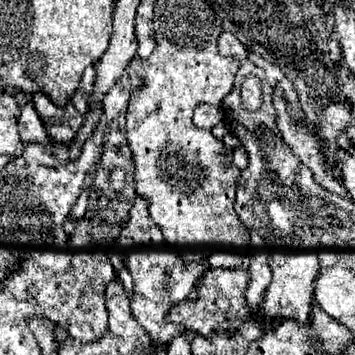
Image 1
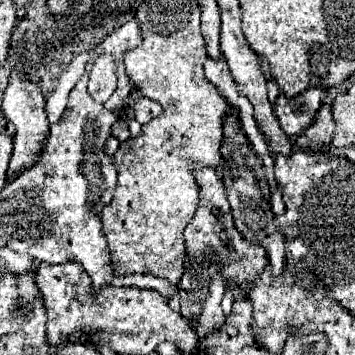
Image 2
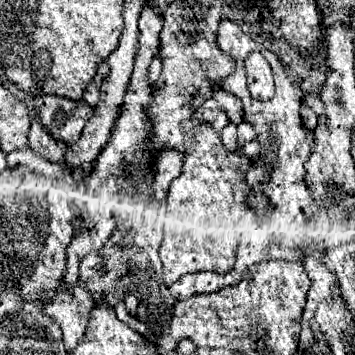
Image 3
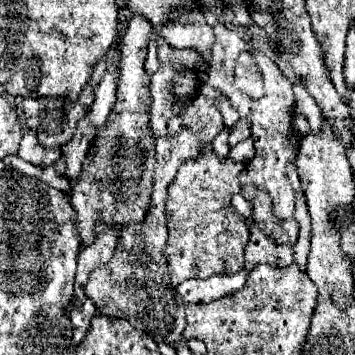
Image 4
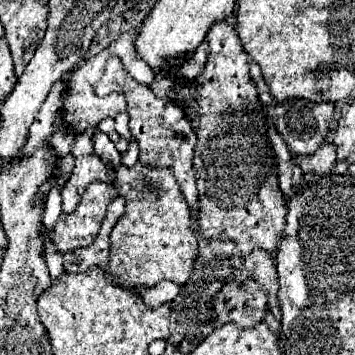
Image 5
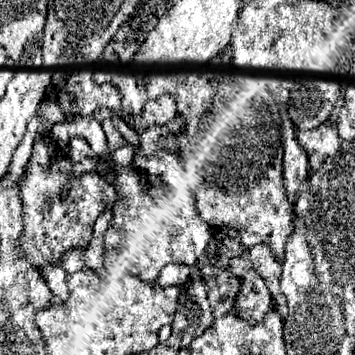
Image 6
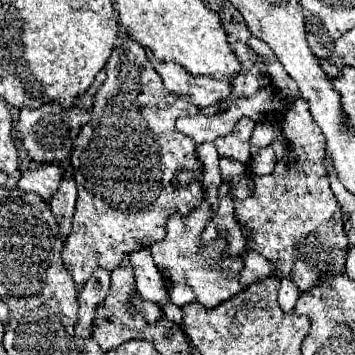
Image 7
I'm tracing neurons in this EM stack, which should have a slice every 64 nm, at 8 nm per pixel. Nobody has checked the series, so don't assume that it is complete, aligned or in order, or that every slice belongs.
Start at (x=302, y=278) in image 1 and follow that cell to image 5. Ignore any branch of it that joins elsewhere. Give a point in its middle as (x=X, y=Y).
(x=94, y=328)

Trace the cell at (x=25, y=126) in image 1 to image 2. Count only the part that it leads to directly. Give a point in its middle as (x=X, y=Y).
(x=322, y=131)

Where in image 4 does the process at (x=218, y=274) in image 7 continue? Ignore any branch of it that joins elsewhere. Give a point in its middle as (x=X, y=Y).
(x=205, y=237)

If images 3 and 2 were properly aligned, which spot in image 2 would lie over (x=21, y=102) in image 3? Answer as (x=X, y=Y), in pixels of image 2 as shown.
(x=341, y=101)

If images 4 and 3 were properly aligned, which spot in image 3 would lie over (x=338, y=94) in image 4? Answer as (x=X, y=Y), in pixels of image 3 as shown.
(x=346, y=95)

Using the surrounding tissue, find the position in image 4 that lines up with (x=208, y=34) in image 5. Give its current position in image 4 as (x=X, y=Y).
(x=146, y=34)

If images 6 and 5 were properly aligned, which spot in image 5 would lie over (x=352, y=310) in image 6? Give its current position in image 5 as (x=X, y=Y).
(x=347, y=326)

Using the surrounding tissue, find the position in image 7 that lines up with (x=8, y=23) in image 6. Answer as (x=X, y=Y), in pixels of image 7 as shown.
(x=341, y=7)

